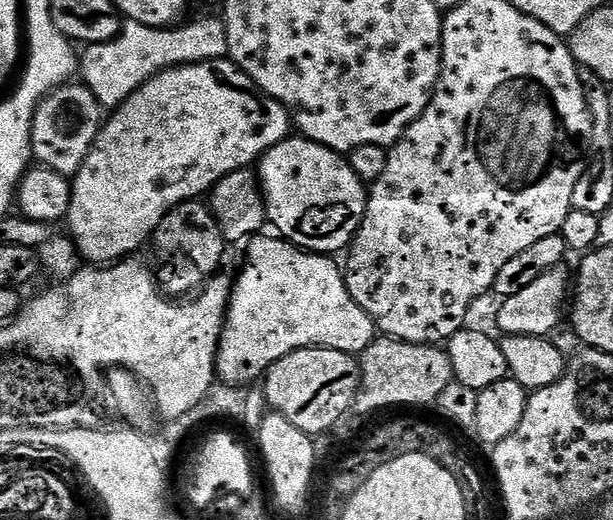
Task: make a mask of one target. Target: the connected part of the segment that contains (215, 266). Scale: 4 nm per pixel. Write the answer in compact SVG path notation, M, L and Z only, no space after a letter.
M204 200L184 201L179 207L175 207L166 215L163 223L159 223L151 238L151 250L153 249L153 257L157 260L155 280L162 294L173 299L196 294L222 268L221 256L224 255L225 248L226 239Z

